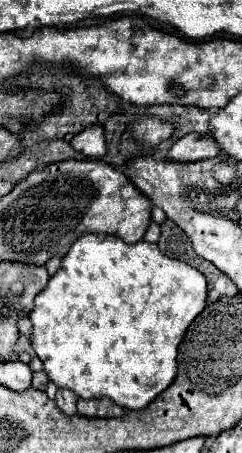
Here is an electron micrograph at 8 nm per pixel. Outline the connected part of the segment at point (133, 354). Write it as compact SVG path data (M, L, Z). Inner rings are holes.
M80 236L62 258L62 268L34 300L32 348L58 388L68 388L80 398L110 398L122 408L146 408L164 392L178 374L178 346L198 312L206 308L206 278L192 266L168 258L156 244L126 244L118 236Z

